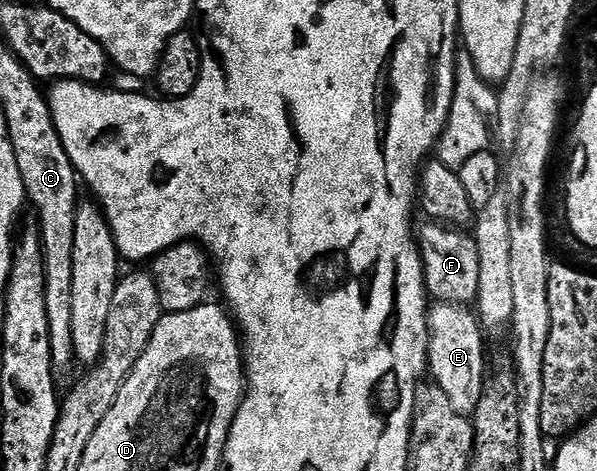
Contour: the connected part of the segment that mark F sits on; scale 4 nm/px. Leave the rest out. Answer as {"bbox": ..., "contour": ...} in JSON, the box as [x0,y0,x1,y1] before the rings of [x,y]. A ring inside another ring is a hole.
{"bbox":[417,223,481,307],"contour":[[[423,223],[423,226],[418,226],[417,229],[417,240],[419,243],[419,254],[421,255],[421,259],[423,260],[423,278],[425,279],[425,283],[427,284],[428,294],[436,302],[445,304],[445,305],[461,305],[464,307],[470,306],[472,302],[475,301],[475,296],[477,295],[477,282],[480,280],[481,276],[481,259],[477,259],[477,243],[475,242],[474,236],[470,232],[460,231],[457,229],[448,229],[442,225],[436,225],[434,223]]]}

